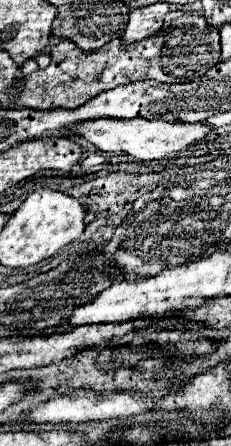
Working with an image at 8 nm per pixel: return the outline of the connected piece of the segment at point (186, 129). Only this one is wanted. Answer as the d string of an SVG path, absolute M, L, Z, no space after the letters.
M92 119L92 121L82 121L66 129L66 133L78 135L86 141L90 141L94 147L100 151L110 151L110 153L128 153L140 161L152 161L152 159L164 159L170 153L182 151L188 145L204 139L212 131L210 125L204 123L166 123L162 119L156 121L112 121L112 119Z

